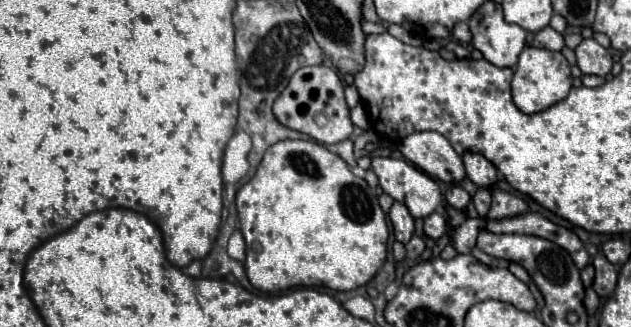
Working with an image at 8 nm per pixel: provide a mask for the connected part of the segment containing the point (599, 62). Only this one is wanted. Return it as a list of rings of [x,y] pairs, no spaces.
[[[582,39],[576,47],[578,67],[584,75],[608,75],[612,69],[612,55],[594,39]]]

